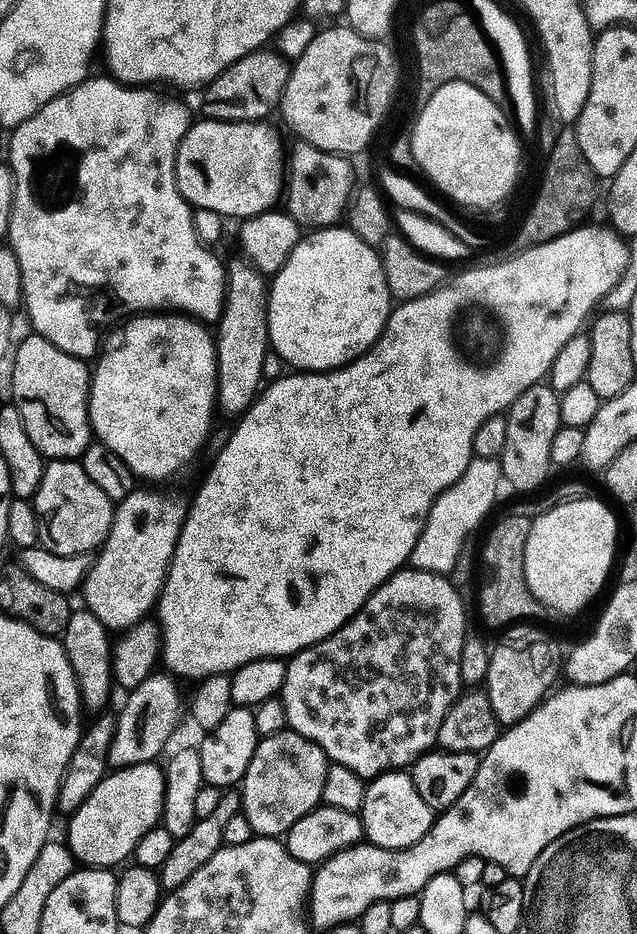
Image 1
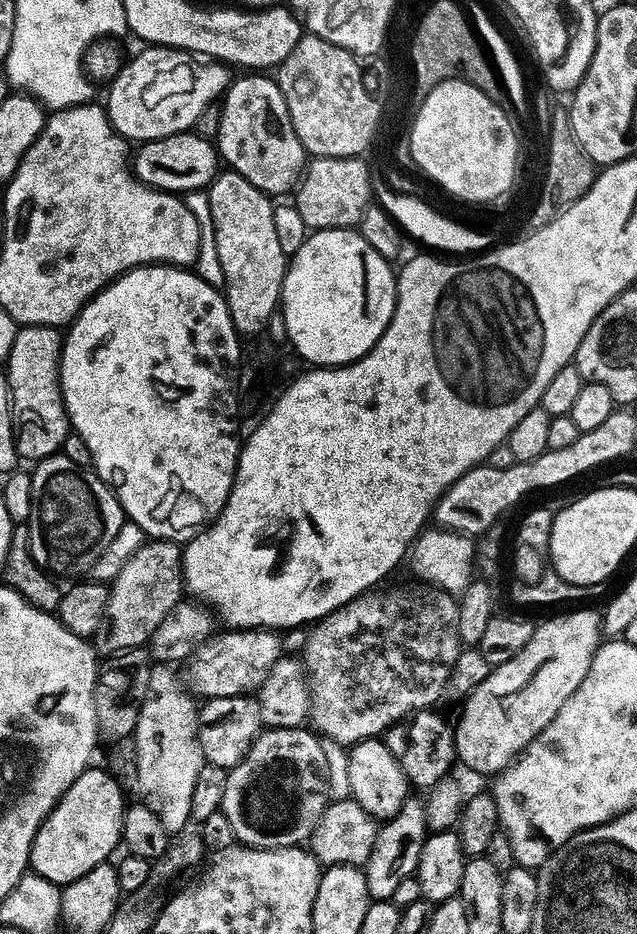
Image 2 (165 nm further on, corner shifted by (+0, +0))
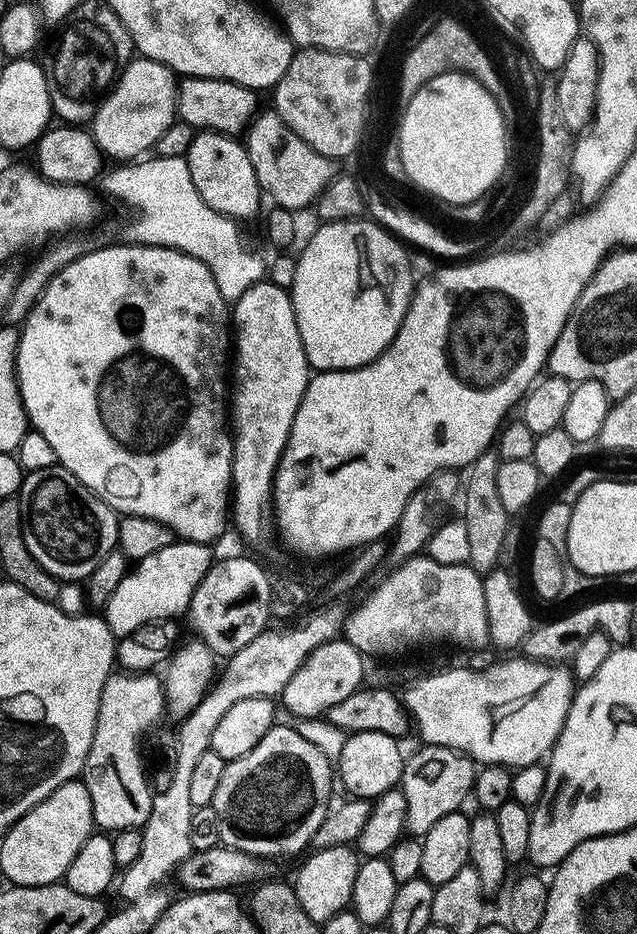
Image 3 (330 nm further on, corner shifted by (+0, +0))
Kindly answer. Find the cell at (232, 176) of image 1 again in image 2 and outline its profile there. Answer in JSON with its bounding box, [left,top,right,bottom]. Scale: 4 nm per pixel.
[134,131,222,194]

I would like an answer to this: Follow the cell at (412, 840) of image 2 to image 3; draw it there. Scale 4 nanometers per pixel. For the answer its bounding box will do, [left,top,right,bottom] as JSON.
[400,745,477,838]

